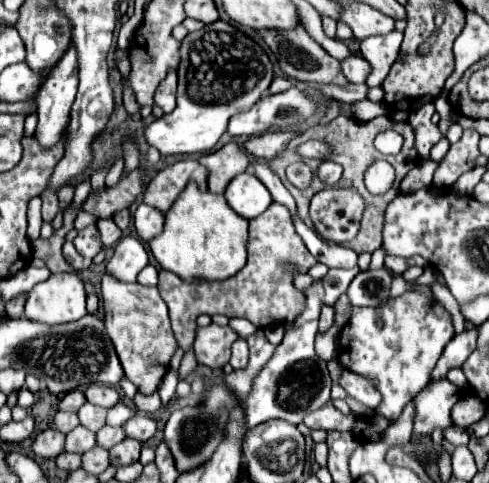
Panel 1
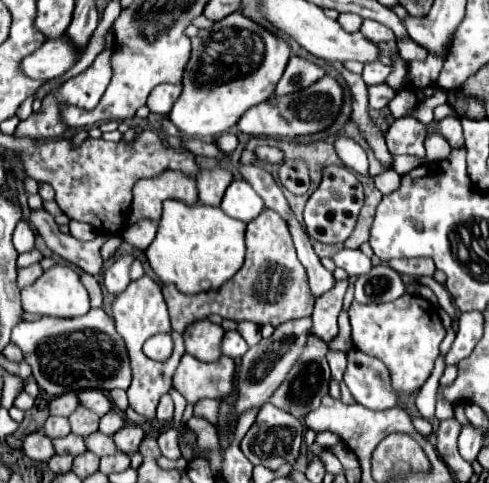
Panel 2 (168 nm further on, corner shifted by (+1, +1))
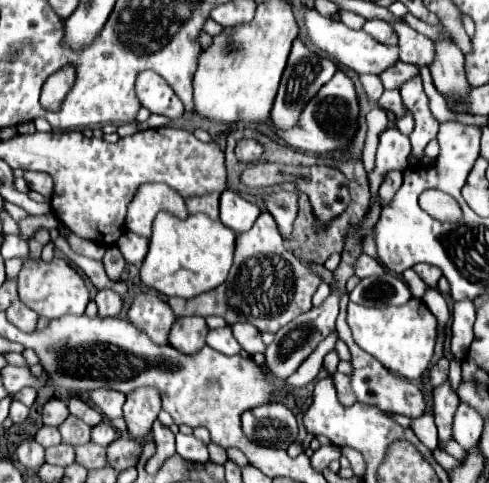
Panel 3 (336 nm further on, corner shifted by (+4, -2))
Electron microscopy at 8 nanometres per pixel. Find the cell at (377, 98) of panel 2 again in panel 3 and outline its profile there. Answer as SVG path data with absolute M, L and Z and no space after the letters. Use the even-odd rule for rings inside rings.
M398 89L384 91L382 97L378 99L378 105L384 111L392 111L394 115L400 115L404 111L404 103L402 103L402 97L400 97L400 91Z

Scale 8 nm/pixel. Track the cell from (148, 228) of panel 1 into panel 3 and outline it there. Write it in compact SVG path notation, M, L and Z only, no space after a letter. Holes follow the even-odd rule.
M122 233L122 237L116 241L118 249L122 251L124 259L132 265L140 265L148 253L148 239L140 237L136 233Z

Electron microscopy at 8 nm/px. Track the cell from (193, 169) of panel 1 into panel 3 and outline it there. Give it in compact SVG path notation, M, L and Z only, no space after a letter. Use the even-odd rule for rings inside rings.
M144 183L128 205L126 229L142 237L150 237L152 221L158 211L168 211L178 219L188 217L186 203L180 193L164 183Z

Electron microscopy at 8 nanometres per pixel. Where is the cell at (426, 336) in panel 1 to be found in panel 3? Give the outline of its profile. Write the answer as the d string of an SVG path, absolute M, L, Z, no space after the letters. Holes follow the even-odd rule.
M412 297L406 305L392 309L376 309L348 303L348 325L358 347L376 357L388 371L398 377L404 377L408 381L420 379L432 359L436 341L436 317L430 313L422 299Z

